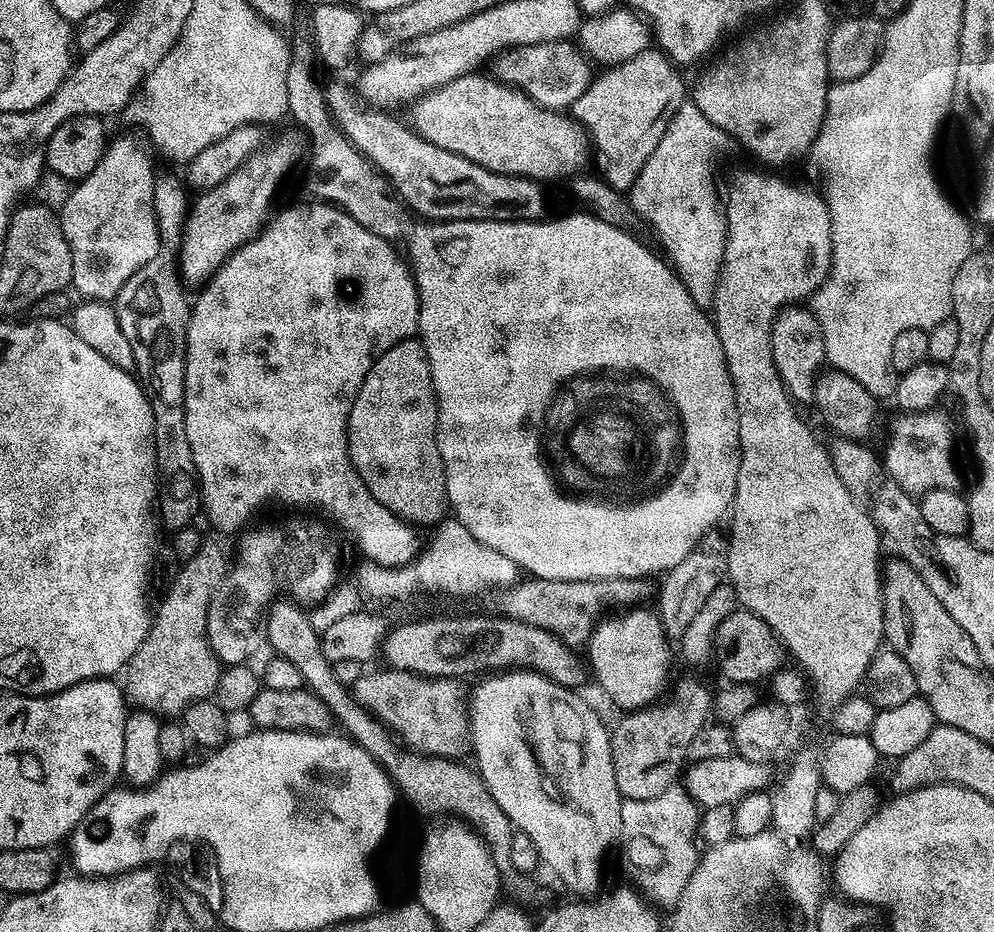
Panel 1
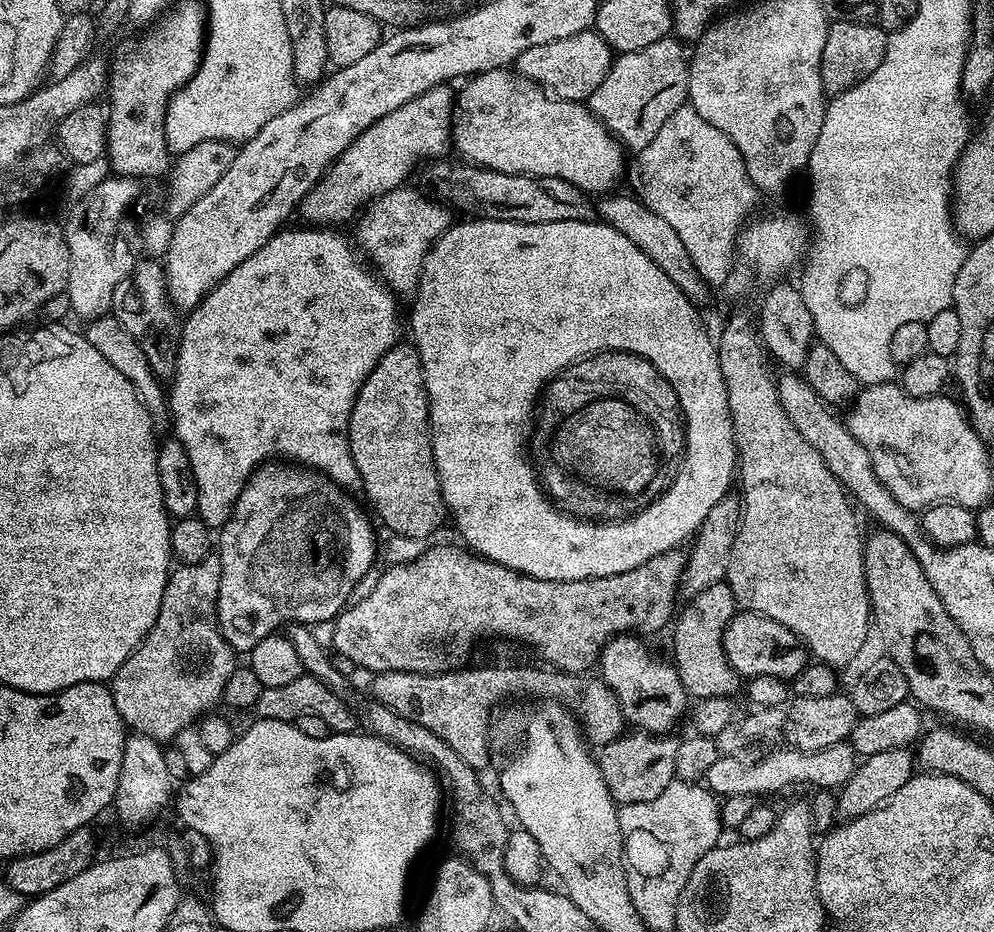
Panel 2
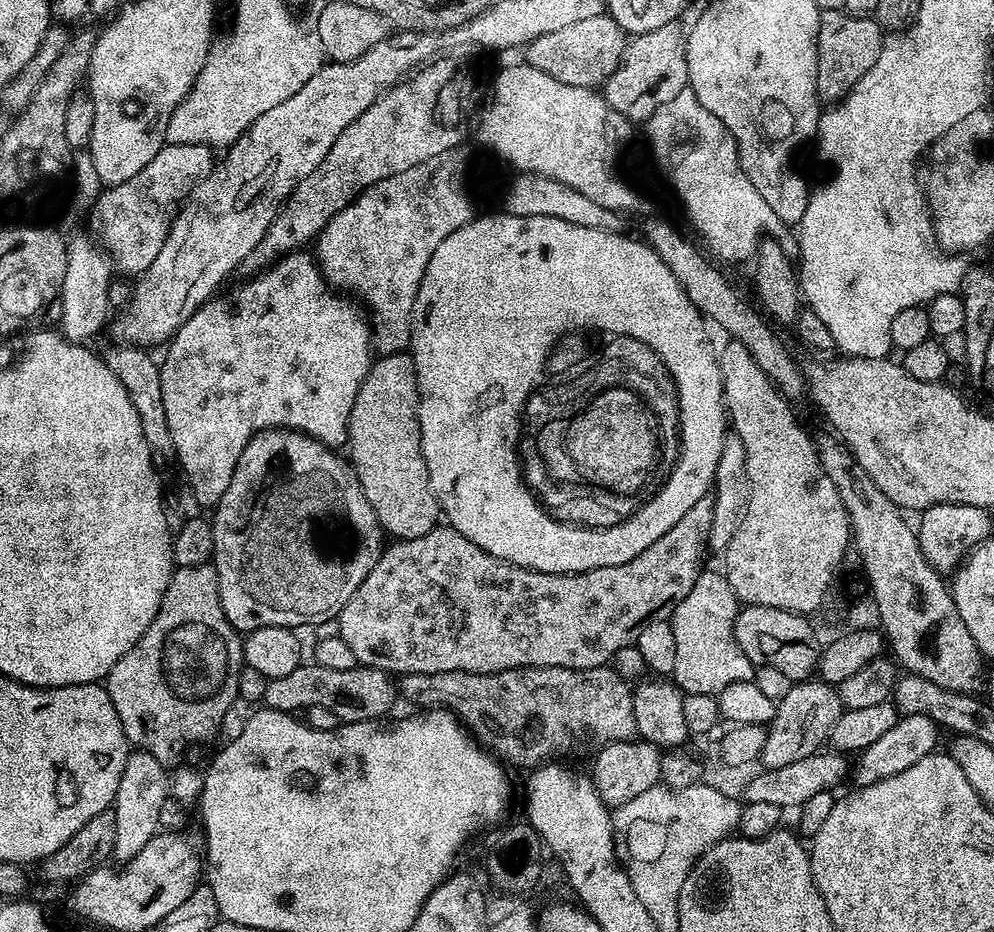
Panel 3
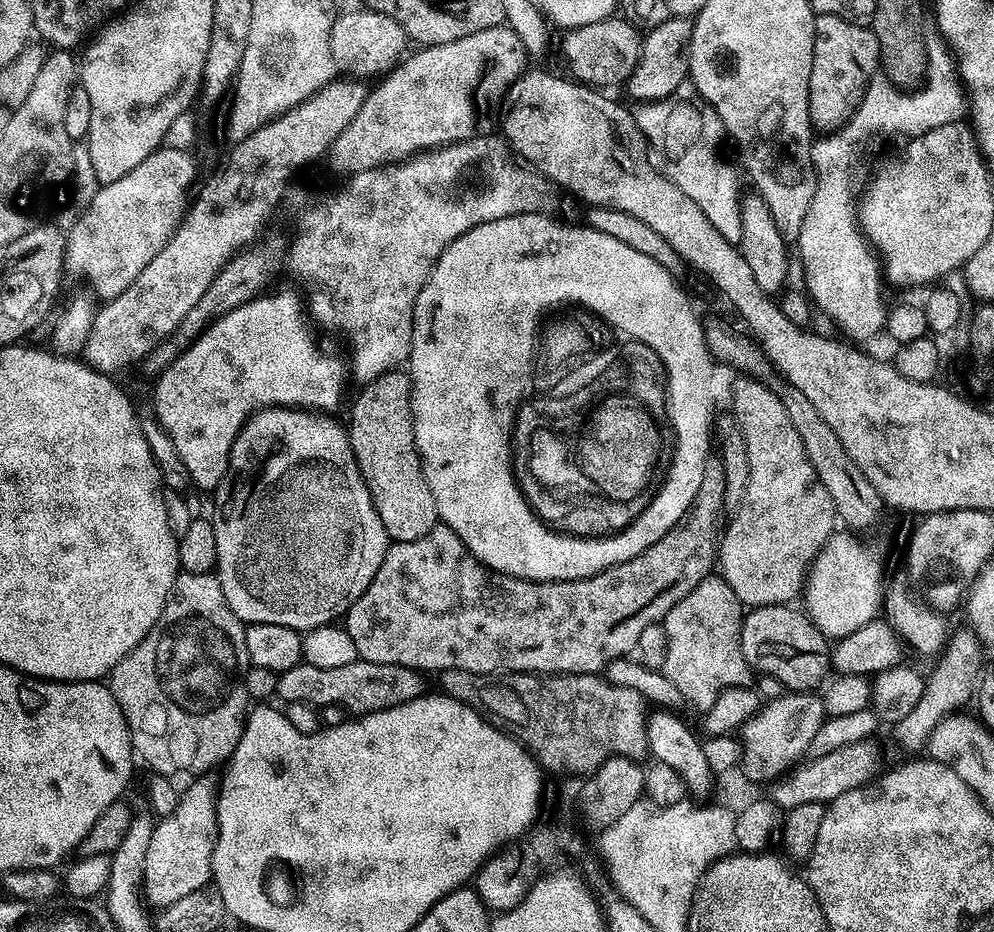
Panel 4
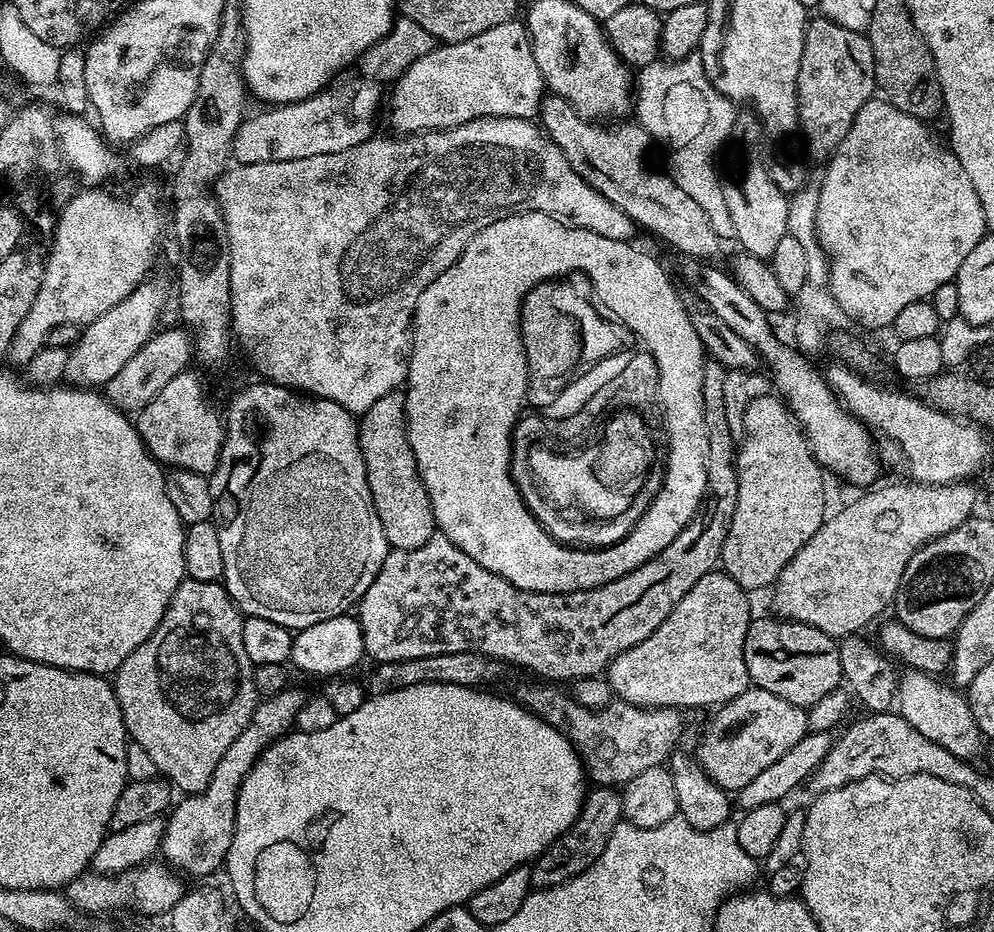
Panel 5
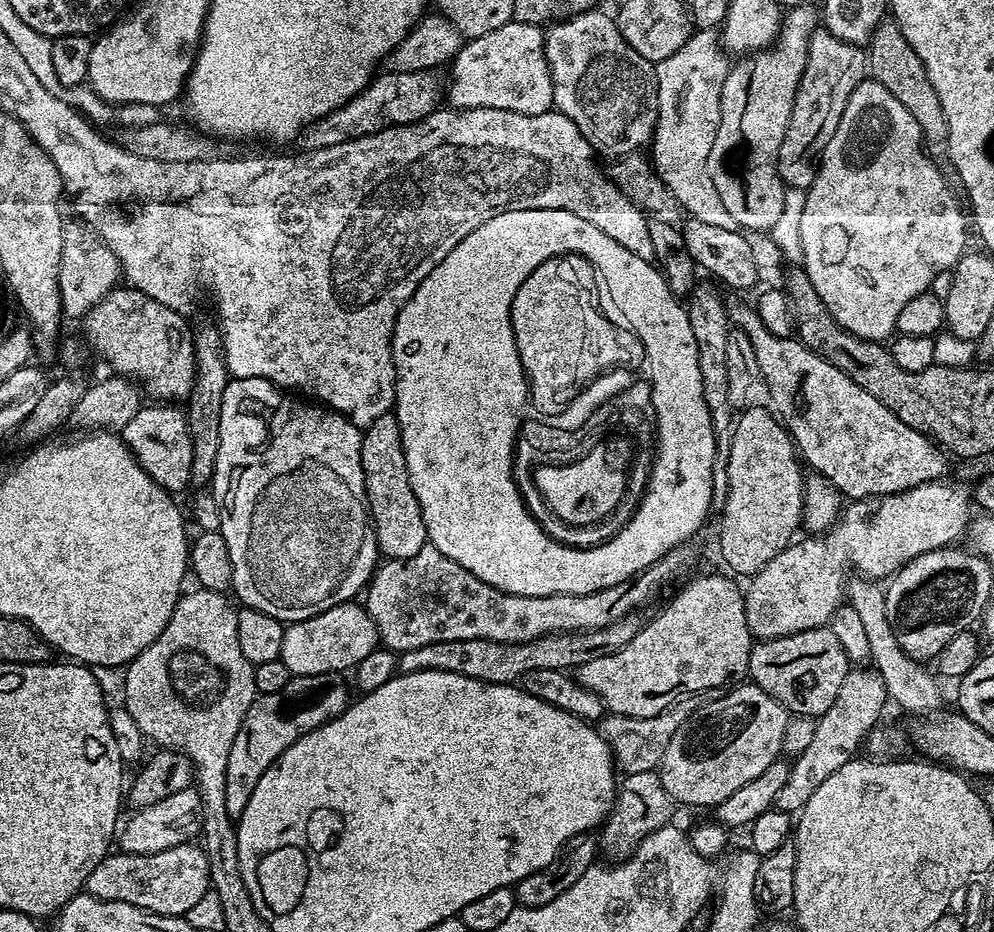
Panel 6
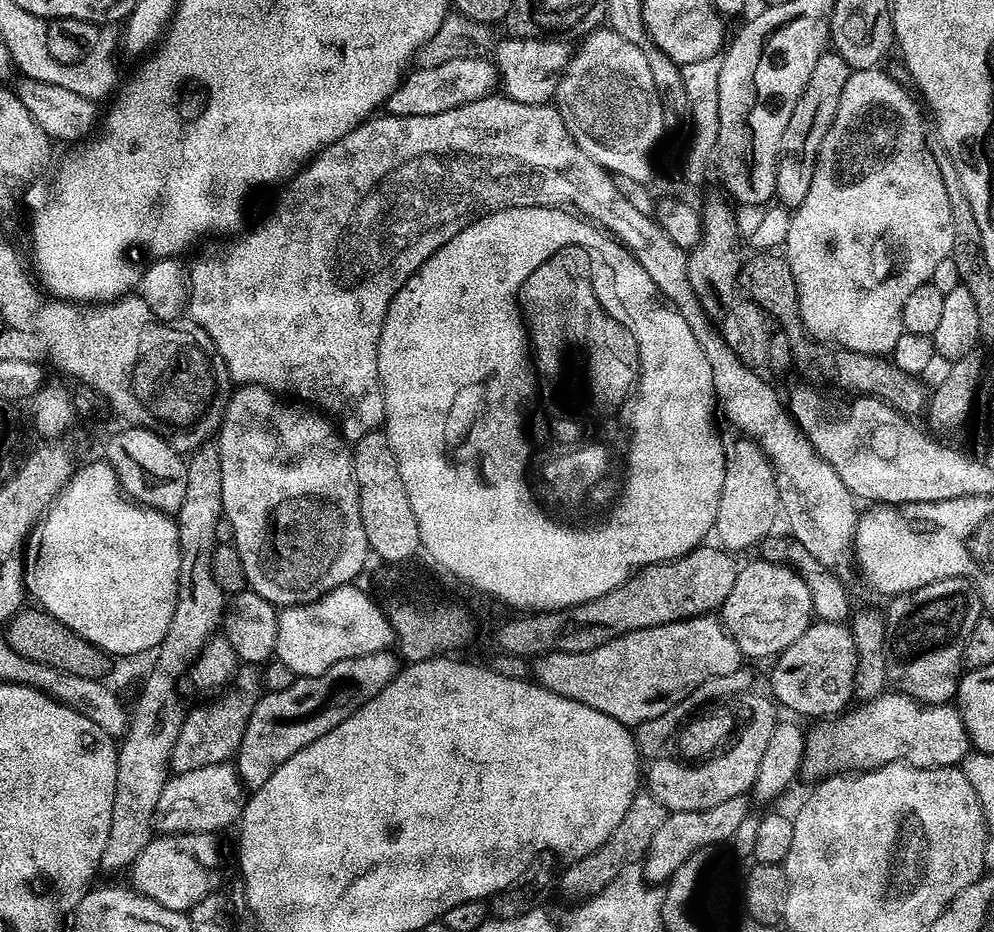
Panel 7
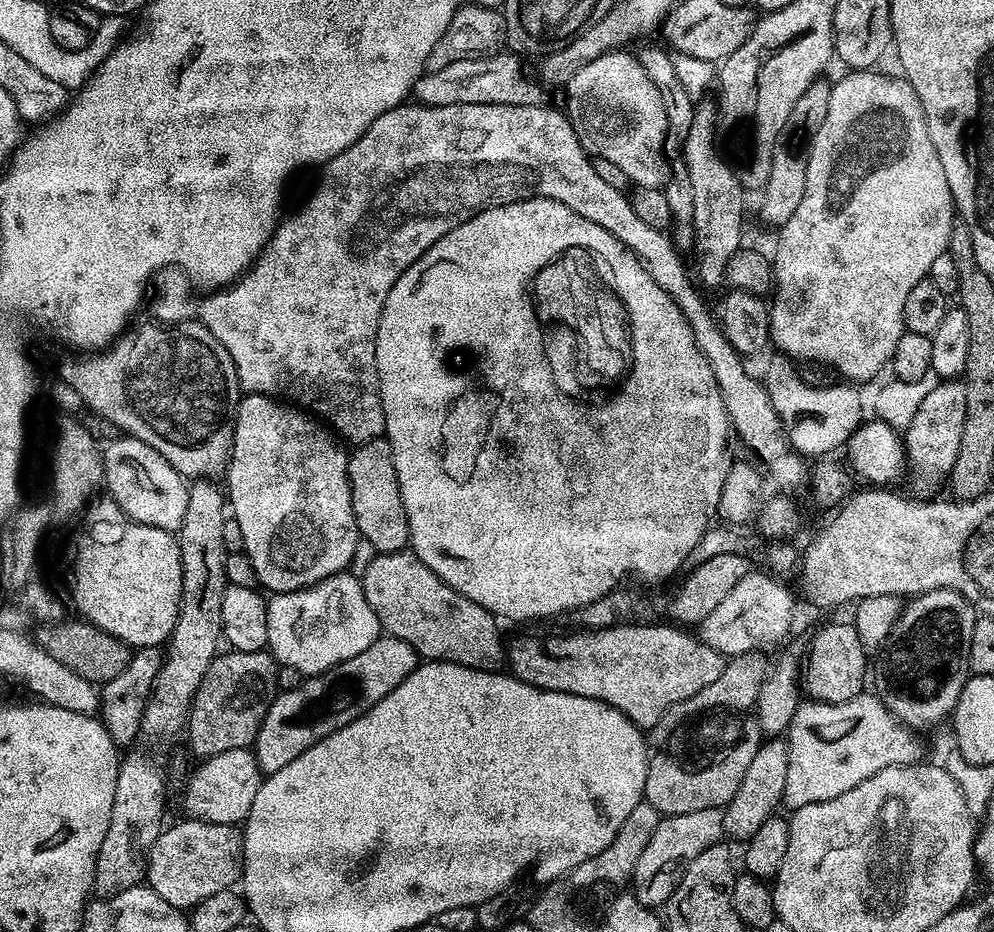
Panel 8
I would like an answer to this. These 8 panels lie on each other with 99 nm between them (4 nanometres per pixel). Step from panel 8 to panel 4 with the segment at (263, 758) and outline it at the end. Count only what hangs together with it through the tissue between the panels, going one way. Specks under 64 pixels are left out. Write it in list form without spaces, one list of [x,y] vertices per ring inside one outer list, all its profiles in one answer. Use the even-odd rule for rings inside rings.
[[[201,774],[189,784],[192,785],[179,793],[179,800],[173,812],[155,821],[146,851],[143,895],[149,905],[160,904],[161,909],[178,902],[178,898],[186,898],[186,894],[205,887],[212,880],[212,859],[216,840],[220,837],[220,822],[217,816],[218,780],[215,775]]]

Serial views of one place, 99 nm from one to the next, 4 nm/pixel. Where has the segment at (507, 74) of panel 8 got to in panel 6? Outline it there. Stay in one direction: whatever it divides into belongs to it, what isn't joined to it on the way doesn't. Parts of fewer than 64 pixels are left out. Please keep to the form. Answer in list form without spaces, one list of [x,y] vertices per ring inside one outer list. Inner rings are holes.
[[[381,71],[357,96],[350,98],[350,102],[338,106],[338,110],[309,124],[298,137],[299,147],[313,152],[319,148],[334,146],[338,142],[369,136],[399,124],[413,124],[424,120],[431,112],[435,112],[441,107],[446,96],[445,81],[443,79],[440,81],[436,76],[439,75],[435,71]]]

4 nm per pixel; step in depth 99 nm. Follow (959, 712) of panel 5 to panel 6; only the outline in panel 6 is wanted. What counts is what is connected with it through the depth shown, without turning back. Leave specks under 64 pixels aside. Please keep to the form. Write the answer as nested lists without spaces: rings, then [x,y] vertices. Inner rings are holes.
[[[852,578],[846,584],[847,599],[863,621],[863,629],[867,633],[870,660],[874,670],[882,678],[888,691],[889,701],[893,705],[896,703],[898,707],[905,708],[908,712],[917,712],[915,715],[920,718],[939,713],[941,711],[939,682],[941,681],[931,671],[928,673],[923,663],[910,658],[904,653],[902,646],[898,646],[898,638],[890,626],[890,618],[886,618],[885,591],[885,585],[876,578]]]

